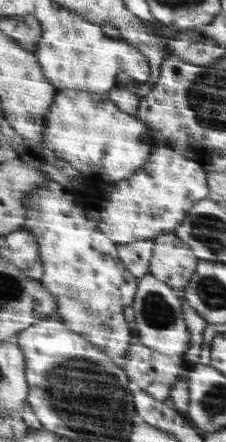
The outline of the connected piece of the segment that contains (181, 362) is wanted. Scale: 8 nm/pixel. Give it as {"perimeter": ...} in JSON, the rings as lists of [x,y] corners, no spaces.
{"perimeter":[[[135,328],[135,342],[131,348],[131,354],[119,362],[127,372],[131,374],[135,388],[145,390],[155,400],[171,402],[173,398],[173,386],[177,386],[177,380],[185,370],[193,370],[197,364],[187,359],[187,356],[168,356],[145,346],[139,334],[139,328]]]}

